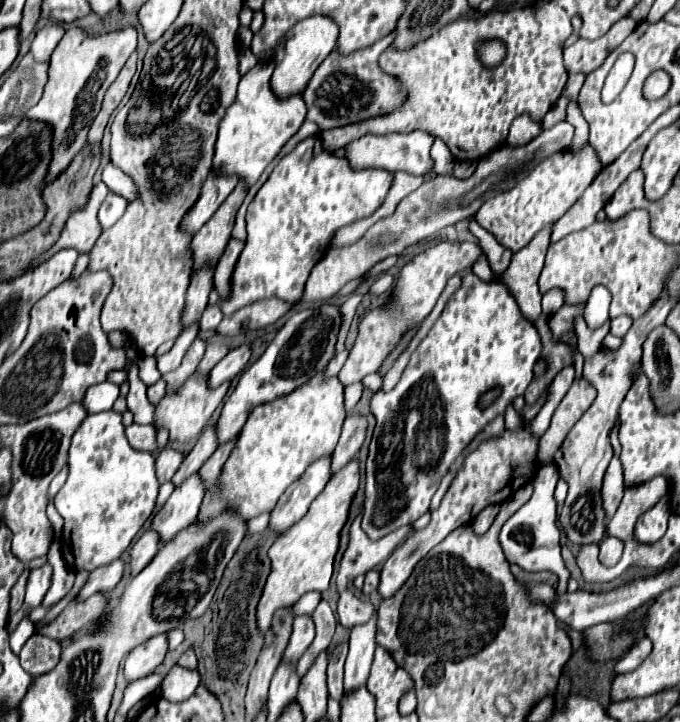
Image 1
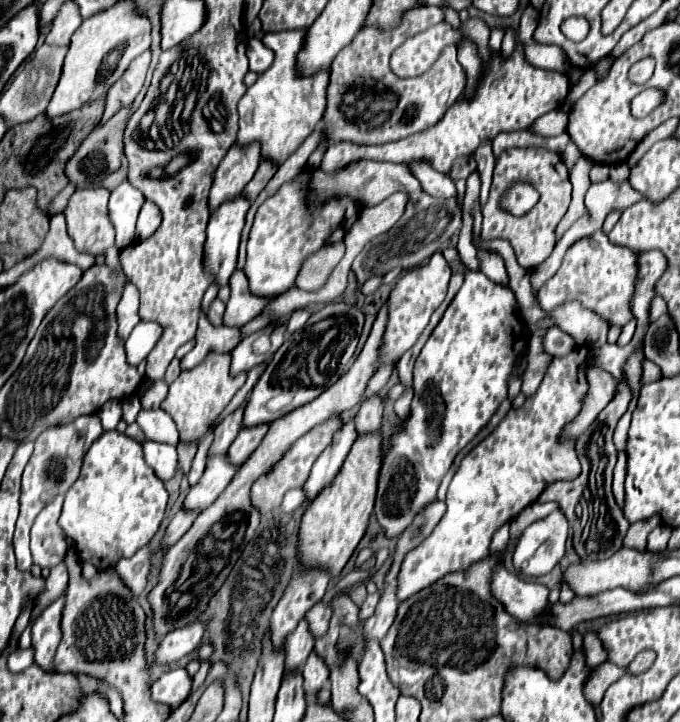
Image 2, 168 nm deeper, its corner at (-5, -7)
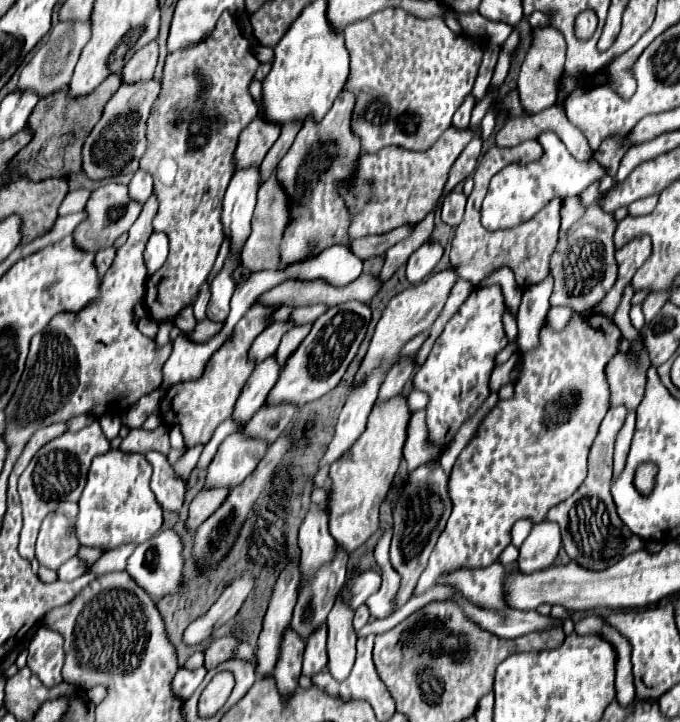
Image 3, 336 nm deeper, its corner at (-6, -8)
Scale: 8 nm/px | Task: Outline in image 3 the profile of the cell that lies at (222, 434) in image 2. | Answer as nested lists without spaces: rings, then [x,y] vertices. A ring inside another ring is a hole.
[[[273,357],[265,359],[255,367],[251,377],[247,379],[233,411],[233,421],[237,425],[245,425],[263,405],[263,399],[267,397],[267,391],[275,385],[275,379],[279,377],[279,365]]]

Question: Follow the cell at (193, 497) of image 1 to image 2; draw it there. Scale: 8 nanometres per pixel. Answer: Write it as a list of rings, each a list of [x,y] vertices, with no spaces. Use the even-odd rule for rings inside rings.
[[[226,452],[210,456],[202,478],[198,480],[196,486],[190,488],[190,492],[184,500],[184,510],[192,510],[192,508],[204,510],[204,508],[208,508],[222,494],[222,490],[230,484],[238,466],[240,464],[232,464],[228,460]]]

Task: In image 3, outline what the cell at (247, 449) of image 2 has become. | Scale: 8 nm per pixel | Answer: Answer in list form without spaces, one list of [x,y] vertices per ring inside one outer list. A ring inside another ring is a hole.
[[[261,407],[253,419],[243,427],[243,435],[251,439],[261,439],[271,445],[291,423],[295,407]]]

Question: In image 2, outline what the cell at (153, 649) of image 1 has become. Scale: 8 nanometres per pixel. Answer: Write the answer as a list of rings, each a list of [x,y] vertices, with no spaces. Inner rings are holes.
[[[206,620],[194,622],[190,626],[184,626],[184,628],[178,628],[178,630],[166,634],[158,646],[156,660],[160,664],[170,664],[170,662],[184,658],[186,654],[190,654],[192,650],[196,650],[200,646],[204,632],[206,632]]]

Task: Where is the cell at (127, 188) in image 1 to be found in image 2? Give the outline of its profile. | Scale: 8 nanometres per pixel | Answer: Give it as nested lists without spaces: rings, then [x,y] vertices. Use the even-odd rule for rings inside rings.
[[[144,202],[142,206],[142,212],[140,212],[140,218],[138,218],[138,226],[136,226],[136,240],[142,242],[146,238],[152,238],[154,236],[154,230],[158,230],[162,222],[162,216],[156,208],[156,204],[152,202]]]

